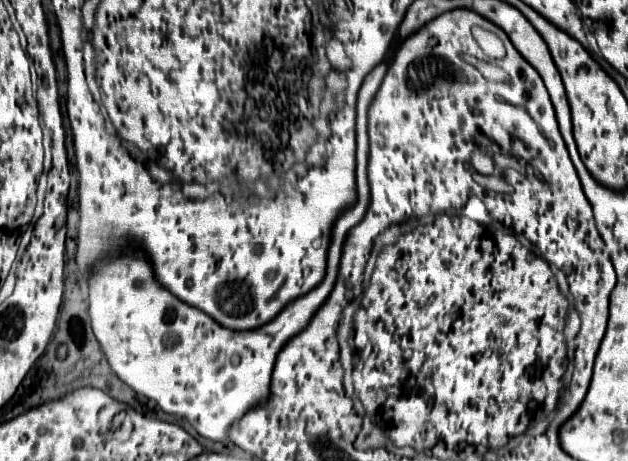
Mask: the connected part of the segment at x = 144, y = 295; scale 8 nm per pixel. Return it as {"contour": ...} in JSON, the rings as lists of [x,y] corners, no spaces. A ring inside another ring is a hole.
{"contour":[[[384,62],[378,64],[366,76],[366,80],[360,88],[360,94],[358,94],[358,122],[356,122],[358,200],[334,224],[332,242],[330,242],[330,250],[328,250],[326,276],[318,288],[314,288],[312,292],[308,292],[300,300],[294,300],[292,304],[288,304],[286,310],[282,310],[278,314],[278,318],[274,318],[270,324],[264,324],[262,328],[256,328],[256,330],[244,330],[244,332],[226,330],[216,320],[212,320],[208,314],[204,314],[202,310],[184,304],[182,300],[172,296],[168,290],[164,290],[154,280],[152,266],[142,252],[124,254],[118,260],[106,260],[104,264],[98,264],[98,268],[94,268],[94,272],[90,274],[88,284],[90,284],[92,330],[102,346],[102,352],[104,352],[110,368],[136,394],[142,394],[142,396],[154,400],[168,414],[178,414],[178,416],[186,418],[194,426],[194,430],[208,440],[214,440],[214,442],[226,440],[230,424],[234,420],[240,420],[250,408],[268,400],[272,370],[274,370],[278,352],[284,348],[284,344],[288,340],[298,336],[298,332],[302,332],[306,328],[306,324],[310,324],[314,312],[318,312],[318,308],[326,302],[326,298],[334,290],[334,284],[338,278],[338,268],[340,268],[340,258],[342,258],[342,244],[346,240],[346,234],[350,232],[350,228],[354,228],[362,220],[362,216],[366,214],[366,208],[370,206],[370,186],[368,186],[368,176],[366,176],[366,168],[368,168],[368,106],[370,106],[370,100],[376,96],[386,70],[388,70],[388,66]]]}

